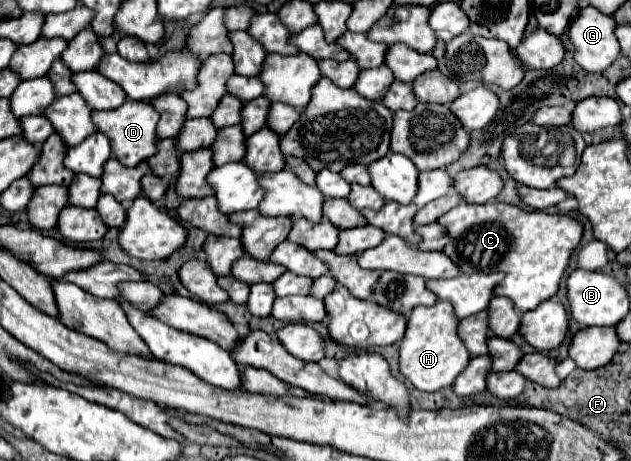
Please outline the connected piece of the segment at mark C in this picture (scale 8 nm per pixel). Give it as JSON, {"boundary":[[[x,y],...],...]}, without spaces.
{"boundary":[[[460,203],[444,213],[438,223],[446,227],[450,243],[442,249],[462,273],[490,273],[504,271],[506,277],[494,295],[512,299],[518,311],[530,311],[538,303],[550,299],[560,285],[560,277],[570,261],[570,255],[582,239],[582,225],[566,215],[548,215],[542,211],[524,211],[516,205]]]}

